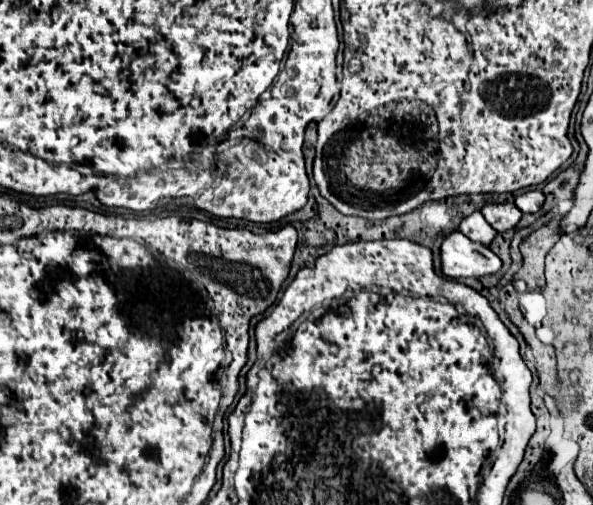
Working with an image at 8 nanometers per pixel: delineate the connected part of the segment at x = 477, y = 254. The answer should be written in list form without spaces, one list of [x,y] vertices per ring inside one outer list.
[[[460,231],[450,233],[442,247],[442,273],[450,279],[486,277],[502,269],[502,259],[486,245],[480,245]]]

